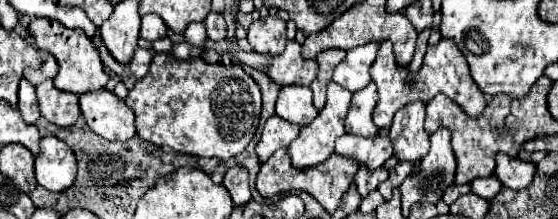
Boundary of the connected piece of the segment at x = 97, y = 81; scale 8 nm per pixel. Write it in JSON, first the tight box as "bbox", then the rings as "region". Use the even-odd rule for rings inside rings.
{"bbox":[30,19,108,95],"region":[[[32,19],[30,23],[30,33],[34,37],[34,43],[38,49],[44,49],[48,53],[52,53],[60,65],[60,73],[54,77],[54,85],[62,91],[70,91],[76,95],[88,93],[88,91],[98,91],[104,89],[104,85],[108,83],[108,73],[104,71],[104,65],[100,61],[100,55],[92,43],[92,39],[82,31],[82,29],[68,29],[64,25],[60,25],[58,21],[52,19]]]}

